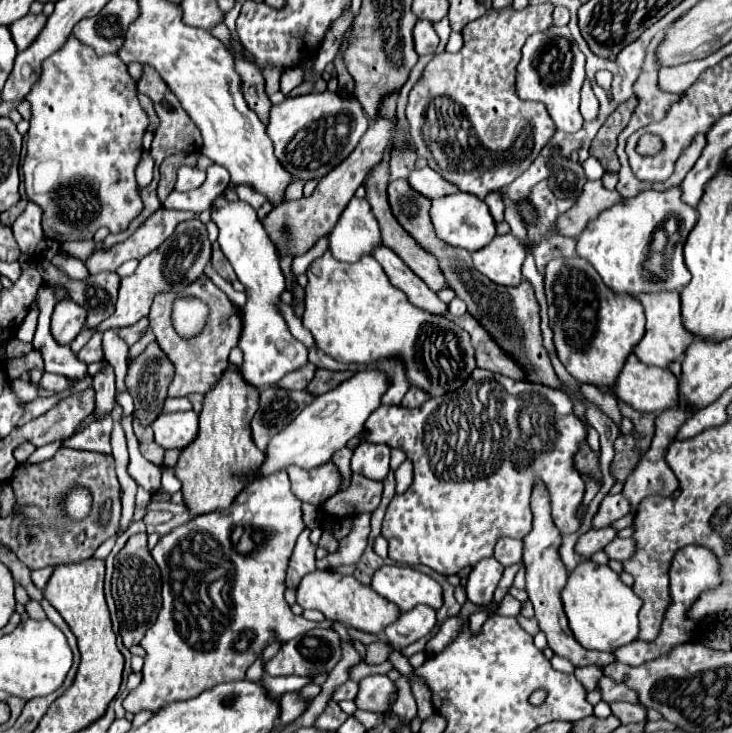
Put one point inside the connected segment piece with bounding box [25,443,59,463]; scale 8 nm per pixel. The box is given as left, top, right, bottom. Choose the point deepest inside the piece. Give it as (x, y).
(42, 453)

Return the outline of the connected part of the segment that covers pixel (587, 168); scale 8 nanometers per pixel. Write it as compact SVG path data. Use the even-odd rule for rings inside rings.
M593 156L586 159L582 163L582 167L588 180L601 179L605 173L605 170L603 169L601 163L599 163L599 160L595 159Z

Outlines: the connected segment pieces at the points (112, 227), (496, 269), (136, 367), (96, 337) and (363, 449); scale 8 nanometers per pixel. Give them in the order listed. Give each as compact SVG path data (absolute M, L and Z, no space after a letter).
M67 37L63 47L43 61L41 77L31 87L31 93L27 93L25 99L31 105L31 121L29 121L31 127L27 131L27 153L25 153L25 161L23 161L23 183L25 183L25 193L27 193L29 201L33 201L35 205L39 205L43 209L43 219L41 219L43 233L53 241L65 243L65 241L91 239L97 233L97 229L101 229L101 227L107 227L111 233L125 231L129 227L129 223L143 211L143 201L141 201L141 195L139 195L139 187L135 183L135 167L137 167L137 163L141 159L143 135L145 135L145 129L149 125L149 117L141 109L139 99L137 99L137 83L127 73L127 65L123 61L119 61L119 55L103 55L103 57L99 57L97 53L93 53L91 47L83 45L75 37Z
M511 233L495 235L489 245L473 253L473 265L493 283L515 287L521 283L521 267L527 249L531 249L531 245Z
M151 343L129 367L125 385L133 397L133 417L143 425L151 425L161 415L167 399L167 387L173 379L173 365L157 343Z
M93 333L93 337L87 341L87 345L77 353L77 357L85 363L91 363L91 361L101 361L103 359L103 347L101 347L101 337L103 333Z
M361 443L351 457L351 471L373 481L385 481L389 473L391 449L387 445Z

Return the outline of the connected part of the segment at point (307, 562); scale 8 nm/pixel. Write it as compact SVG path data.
M305 529L295 545L295 551L291 555L291 563L287 569L287 587L295 589L299 585L299 581L315 571L315 545L309 541L309 529Z

